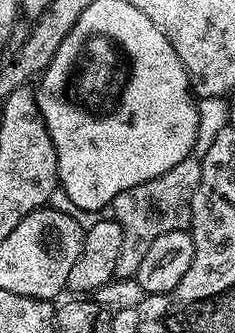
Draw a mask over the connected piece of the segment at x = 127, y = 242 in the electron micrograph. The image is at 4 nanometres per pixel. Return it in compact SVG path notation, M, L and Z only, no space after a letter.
M183 158L170 172L146 180L146 184L134 184L126 192L118 192L110 207L111 217L122 228L122 252L118 252L116 277L135 278L142 259L150 249L150 244L171 230L188 230L192 224L192 201L194 188L198 188L200 179L200 158Z

